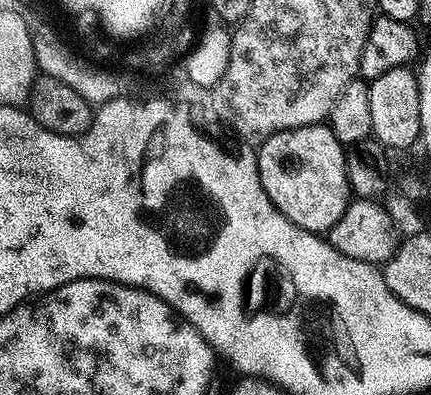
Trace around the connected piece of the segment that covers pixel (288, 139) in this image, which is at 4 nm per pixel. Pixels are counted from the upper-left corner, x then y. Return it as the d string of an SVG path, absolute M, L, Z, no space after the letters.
M324 123L274 133L259 144L256 153L256 164L262 181L262 189L266 189L266 197L270 197L272 204L290 221L294 221L294 225L307 231L326 233L335 225L338 217L342 217L342 213L346 213L350 202L345 154L345 144L340 143L338 137L334 137L332 128Z

